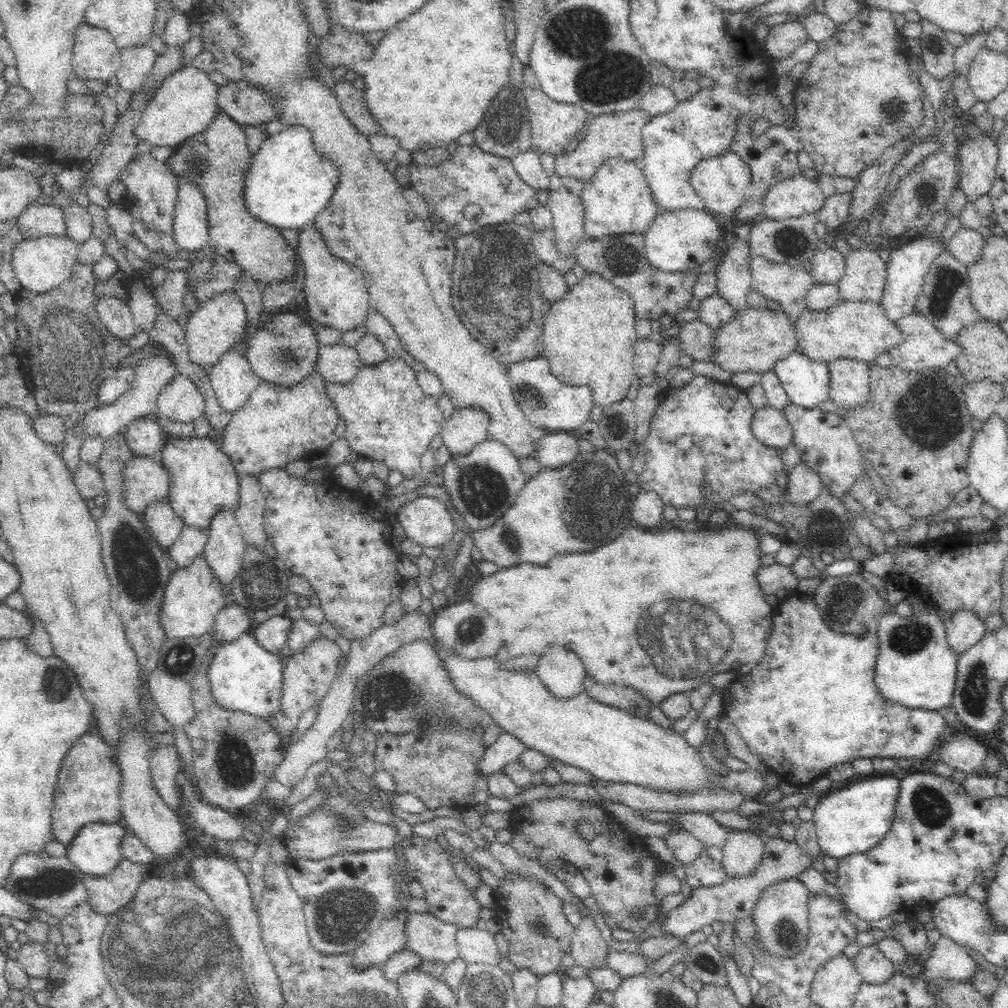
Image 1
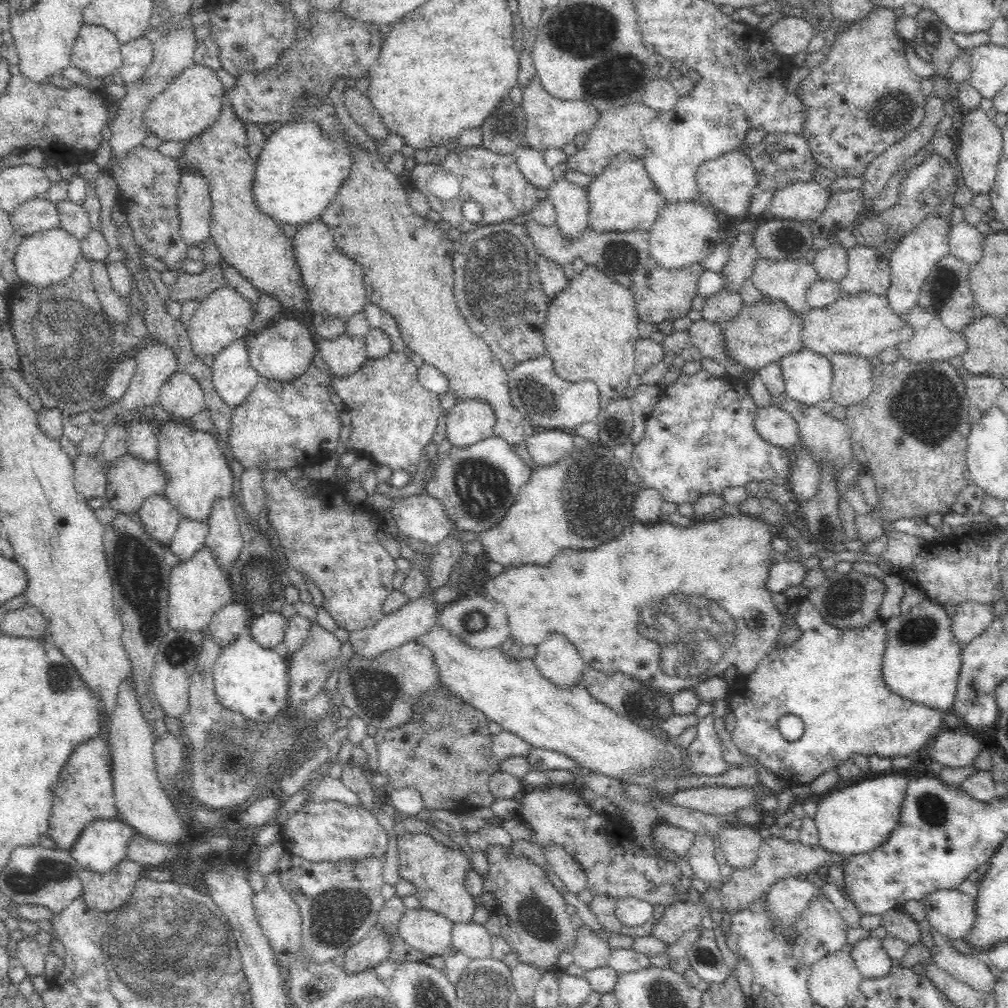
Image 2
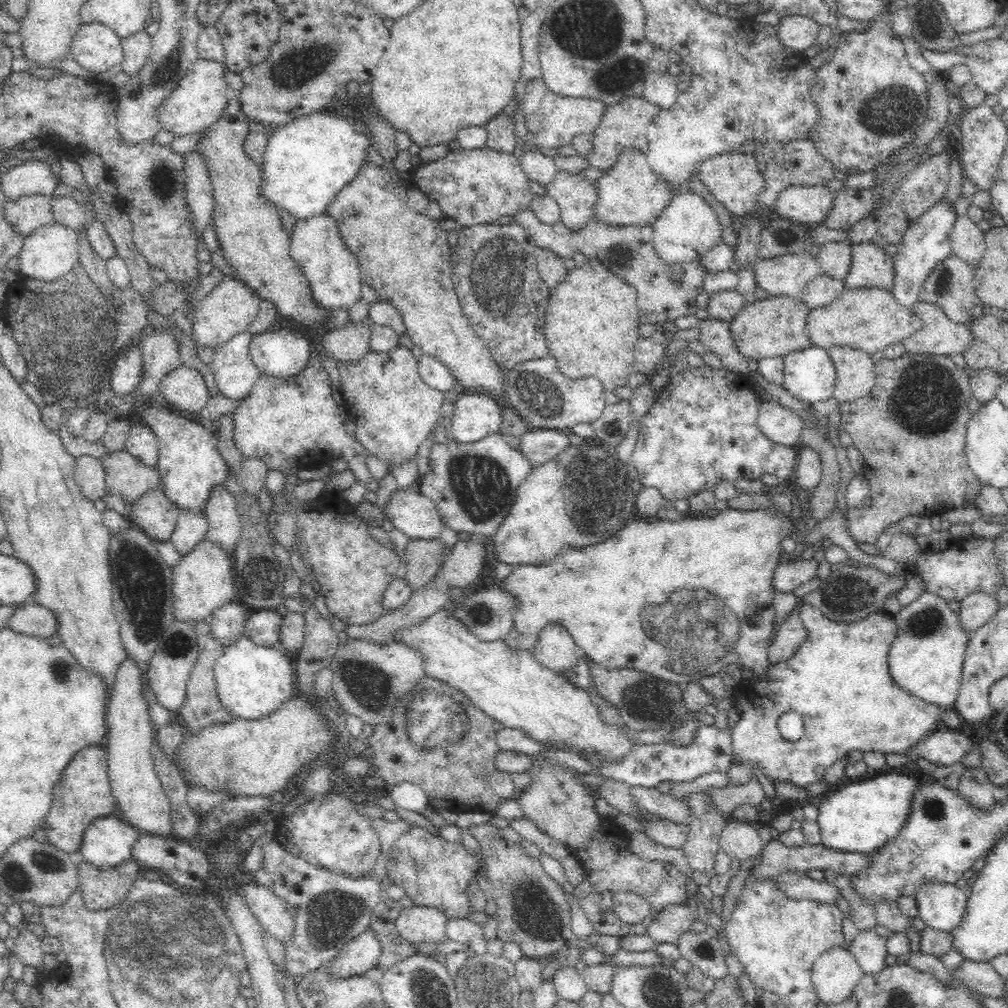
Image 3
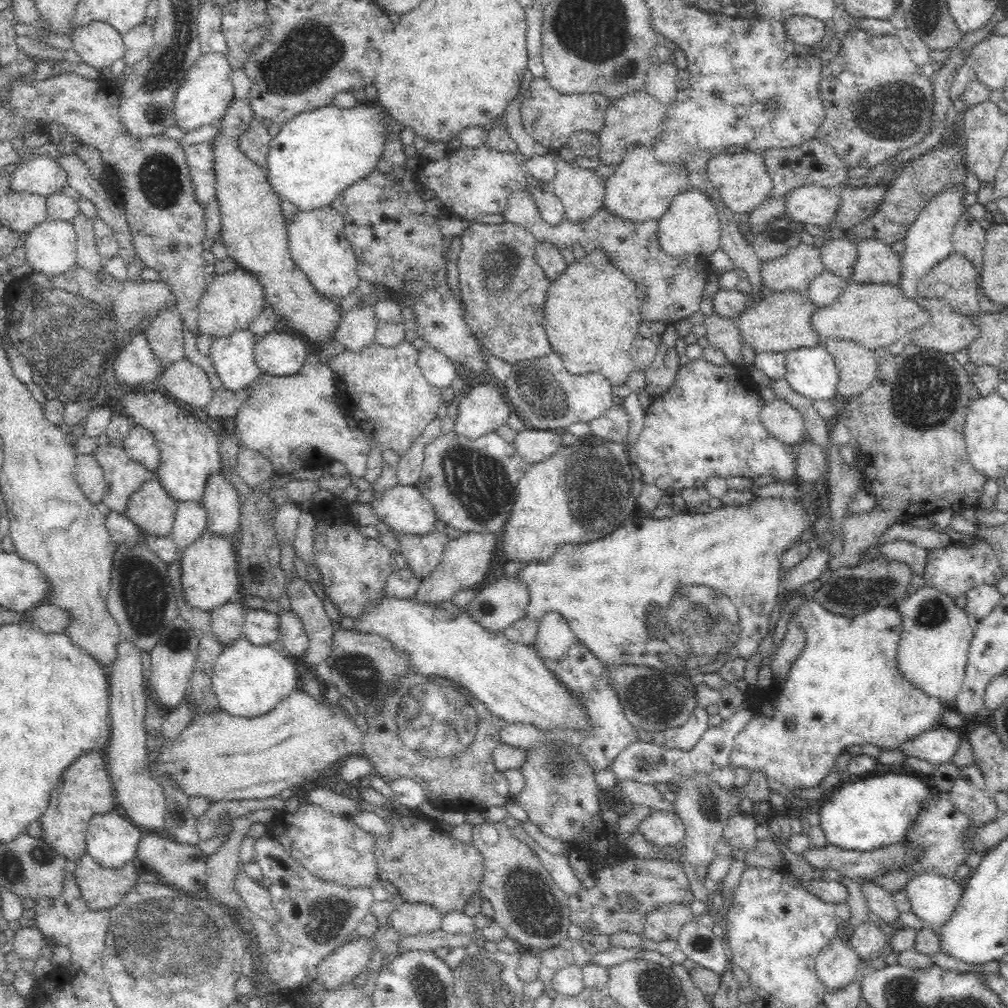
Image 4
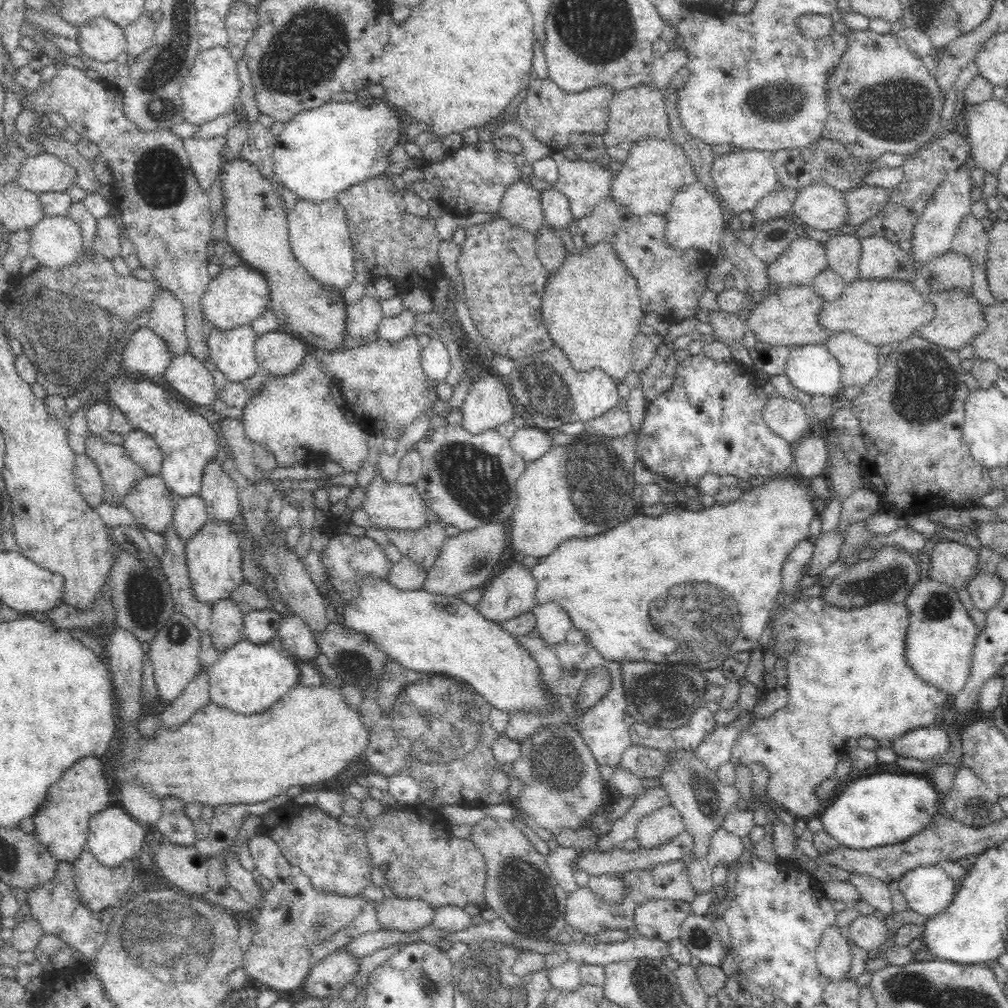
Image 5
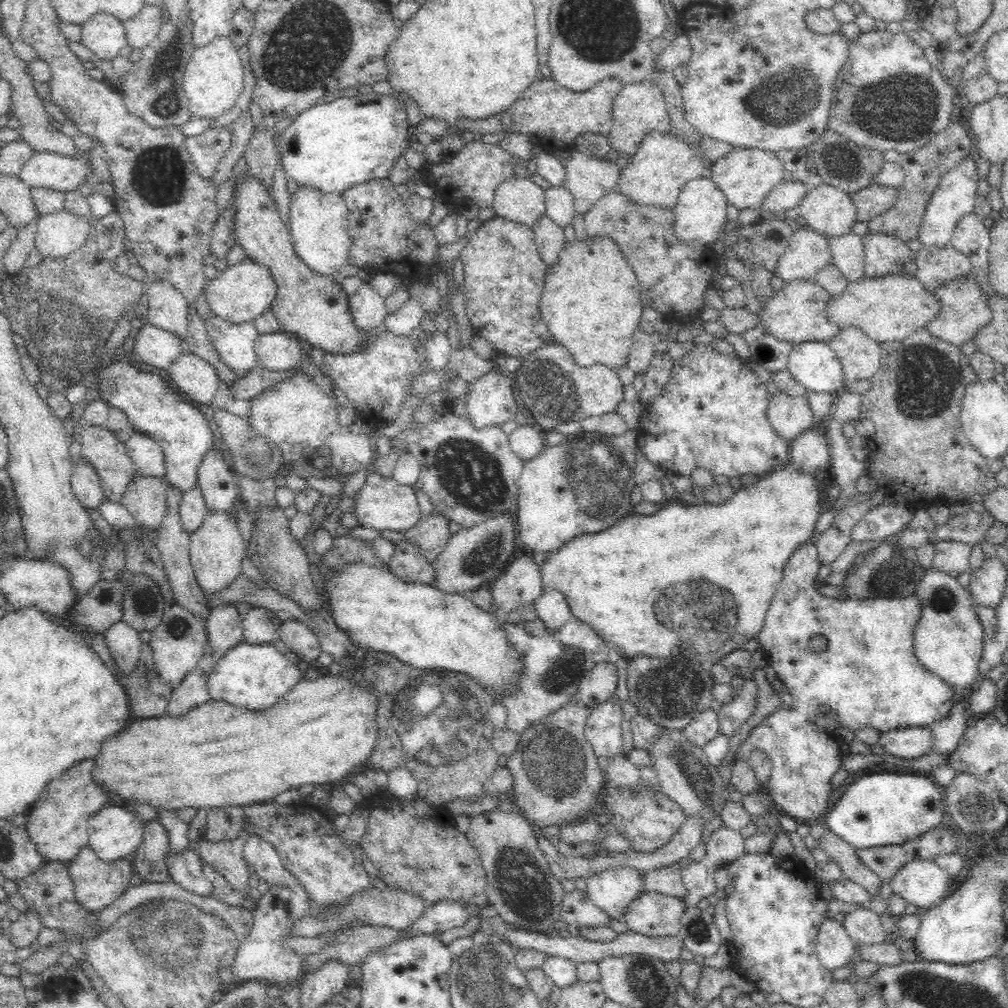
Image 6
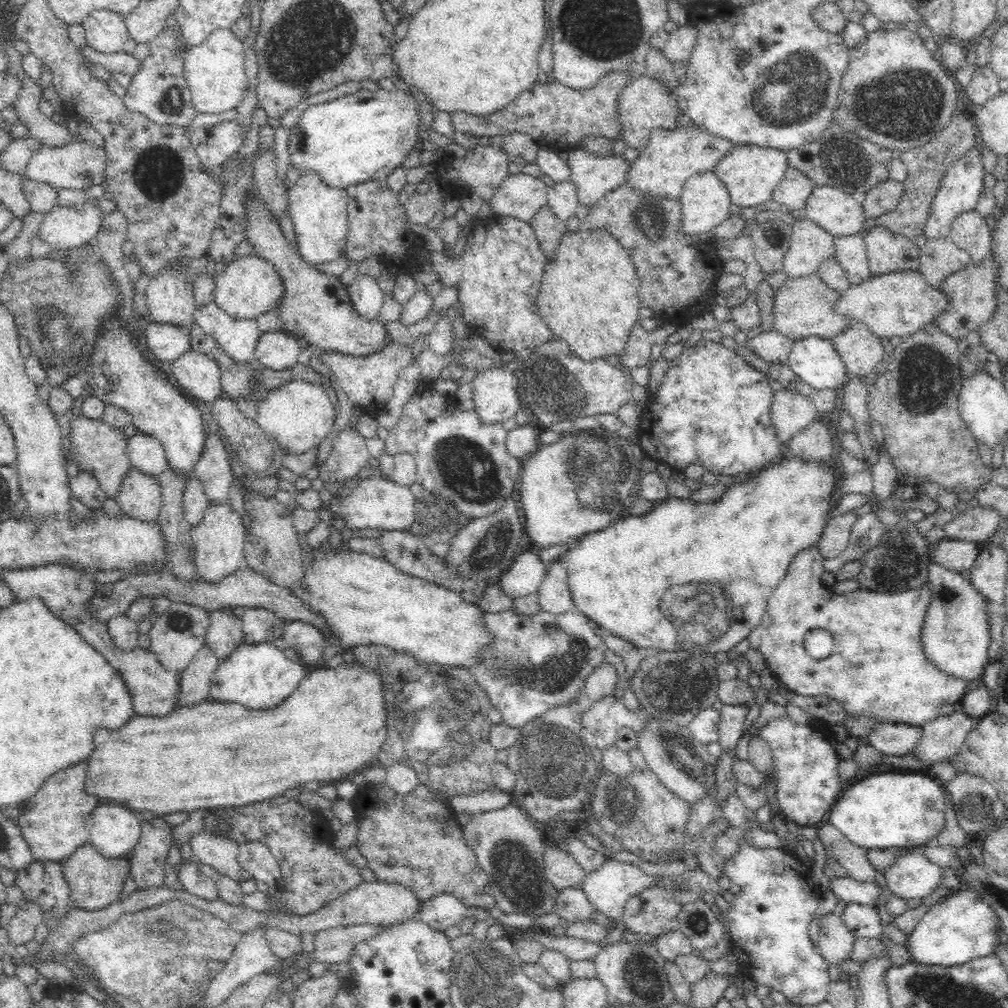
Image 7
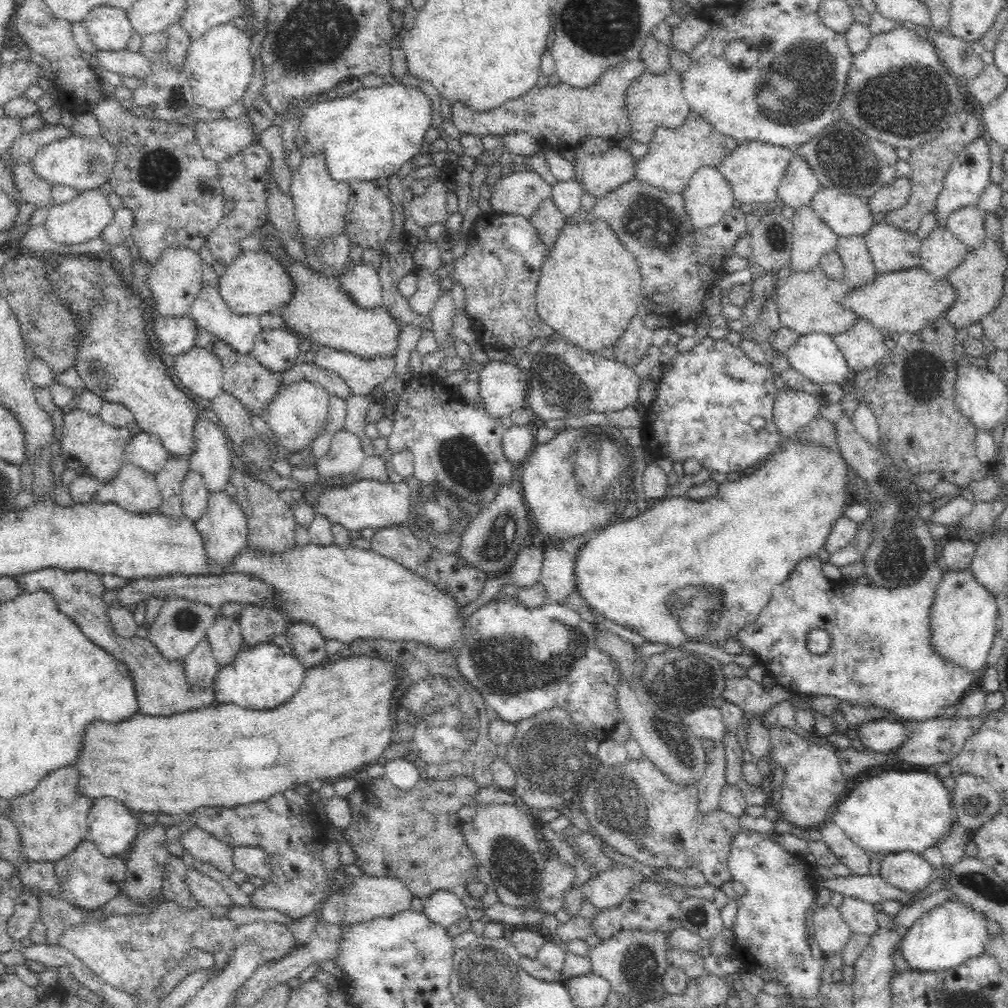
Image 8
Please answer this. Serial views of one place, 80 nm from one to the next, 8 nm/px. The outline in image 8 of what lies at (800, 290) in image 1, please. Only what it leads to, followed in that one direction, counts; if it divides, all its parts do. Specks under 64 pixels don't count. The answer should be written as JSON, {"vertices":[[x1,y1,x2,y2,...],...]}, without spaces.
{"vertices":[[812,203,797,207,791,218,793,241,789,265,793,272,810,271,819,266,819,260,837,248,839,235,819,217]]}

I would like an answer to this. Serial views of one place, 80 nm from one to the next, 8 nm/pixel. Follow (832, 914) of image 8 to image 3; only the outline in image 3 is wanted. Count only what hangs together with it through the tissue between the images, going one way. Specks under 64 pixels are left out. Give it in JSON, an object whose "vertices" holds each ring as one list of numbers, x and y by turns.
{"vertices":[[834,946,813,962,811,981,818,1001,828,1006,850,999,862,975,848,947]]}

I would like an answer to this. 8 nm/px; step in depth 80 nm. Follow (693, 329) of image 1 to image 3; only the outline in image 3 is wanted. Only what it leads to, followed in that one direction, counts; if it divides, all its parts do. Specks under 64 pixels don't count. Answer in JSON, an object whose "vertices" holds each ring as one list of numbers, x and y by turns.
{"vertices":[[710,319,700,320,698,324,699,340,705,350,713,352,721,360,722,367,738,374,749,374,747,358,736,348,730,322]]}

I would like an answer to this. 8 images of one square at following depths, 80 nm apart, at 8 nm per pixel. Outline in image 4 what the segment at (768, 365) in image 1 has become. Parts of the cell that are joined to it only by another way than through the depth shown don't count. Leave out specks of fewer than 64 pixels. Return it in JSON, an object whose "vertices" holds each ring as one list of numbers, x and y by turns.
{"vertices":[[784,290,774,293,763,293,757,298,754,306,747,308,735,319,740,329,743,342,755,352,784,352,802,346,823,344,818,333,811,325,812,314,818,310,806,292]]}

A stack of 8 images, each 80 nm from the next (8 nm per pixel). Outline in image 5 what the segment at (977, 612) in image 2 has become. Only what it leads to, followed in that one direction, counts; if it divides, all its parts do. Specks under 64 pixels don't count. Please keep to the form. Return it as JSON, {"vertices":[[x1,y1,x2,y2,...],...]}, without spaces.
{"vertices":[[984,572,976,575,967,584,974,606,978,610,989,611,1002,599,1005,585,996,572]]}

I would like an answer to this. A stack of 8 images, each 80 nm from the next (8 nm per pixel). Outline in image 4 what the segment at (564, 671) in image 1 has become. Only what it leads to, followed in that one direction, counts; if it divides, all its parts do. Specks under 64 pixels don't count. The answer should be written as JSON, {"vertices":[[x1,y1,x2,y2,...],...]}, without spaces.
{"vertices":[[546,612,538,622,533,650,539,659,560,661,575,644,575,639,569,624,560,613]]}

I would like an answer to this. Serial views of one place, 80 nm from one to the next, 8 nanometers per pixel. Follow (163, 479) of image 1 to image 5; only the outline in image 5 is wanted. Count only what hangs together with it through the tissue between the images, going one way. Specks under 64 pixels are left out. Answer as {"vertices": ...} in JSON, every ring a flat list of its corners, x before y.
{"vertices":[[88,434,85,453,101,472,103,502,112,506,122,506,130,488,147,475,142,467,127,456,123,445,104,441,100,434]]}

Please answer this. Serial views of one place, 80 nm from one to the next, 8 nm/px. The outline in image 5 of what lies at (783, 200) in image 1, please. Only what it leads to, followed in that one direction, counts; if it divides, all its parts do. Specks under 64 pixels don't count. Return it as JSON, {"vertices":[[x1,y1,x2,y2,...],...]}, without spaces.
{"vertices":[[824,183,814,184,801,188,792,203,790,212,793,212,803,222,803,226,816,228,819,232,828,232,842,228,847,221,848,205,846,204,844,193,836,190]]}

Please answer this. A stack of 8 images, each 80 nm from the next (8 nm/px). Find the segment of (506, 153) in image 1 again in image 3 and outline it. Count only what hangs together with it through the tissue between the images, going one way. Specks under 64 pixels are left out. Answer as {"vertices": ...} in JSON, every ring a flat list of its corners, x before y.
{"vertices":[[507,106,496,118,485,125,487,128,487,147,498,152,514,154,516,137,514,136,515,120,511,116,511,107]]}

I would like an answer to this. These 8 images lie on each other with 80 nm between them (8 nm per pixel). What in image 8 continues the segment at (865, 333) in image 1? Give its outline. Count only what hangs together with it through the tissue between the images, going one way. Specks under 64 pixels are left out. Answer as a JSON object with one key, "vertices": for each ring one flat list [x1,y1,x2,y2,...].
{"vertices":[[918,266,879,273,863,287,853,288,841,301,848,310,856,312,858,318,868,320,884,334,904,334,922,330,928,323,943,317,957,296,954,283,946,279,936,279,930,271]]}

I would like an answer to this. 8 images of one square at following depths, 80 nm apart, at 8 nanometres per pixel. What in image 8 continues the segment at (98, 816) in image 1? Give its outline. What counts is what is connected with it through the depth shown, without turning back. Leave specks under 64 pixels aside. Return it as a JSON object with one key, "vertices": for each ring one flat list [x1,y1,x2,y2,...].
{"vertices":[[69,764,44,776,29,794,8,800,7,816,17,828,19,852,23,860,54,863,88,839,87,818,93,800,77,794,76,776,76,768]]}

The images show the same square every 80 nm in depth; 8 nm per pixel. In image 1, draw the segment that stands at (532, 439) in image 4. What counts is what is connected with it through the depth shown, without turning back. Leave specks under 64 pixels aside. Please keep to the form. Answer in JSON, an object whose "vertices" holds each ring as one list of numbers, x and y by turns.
{"vertices":[[547,431,534,443,534,457,542,468,560,468,572,462,580,453,578,437,567,431]]}

